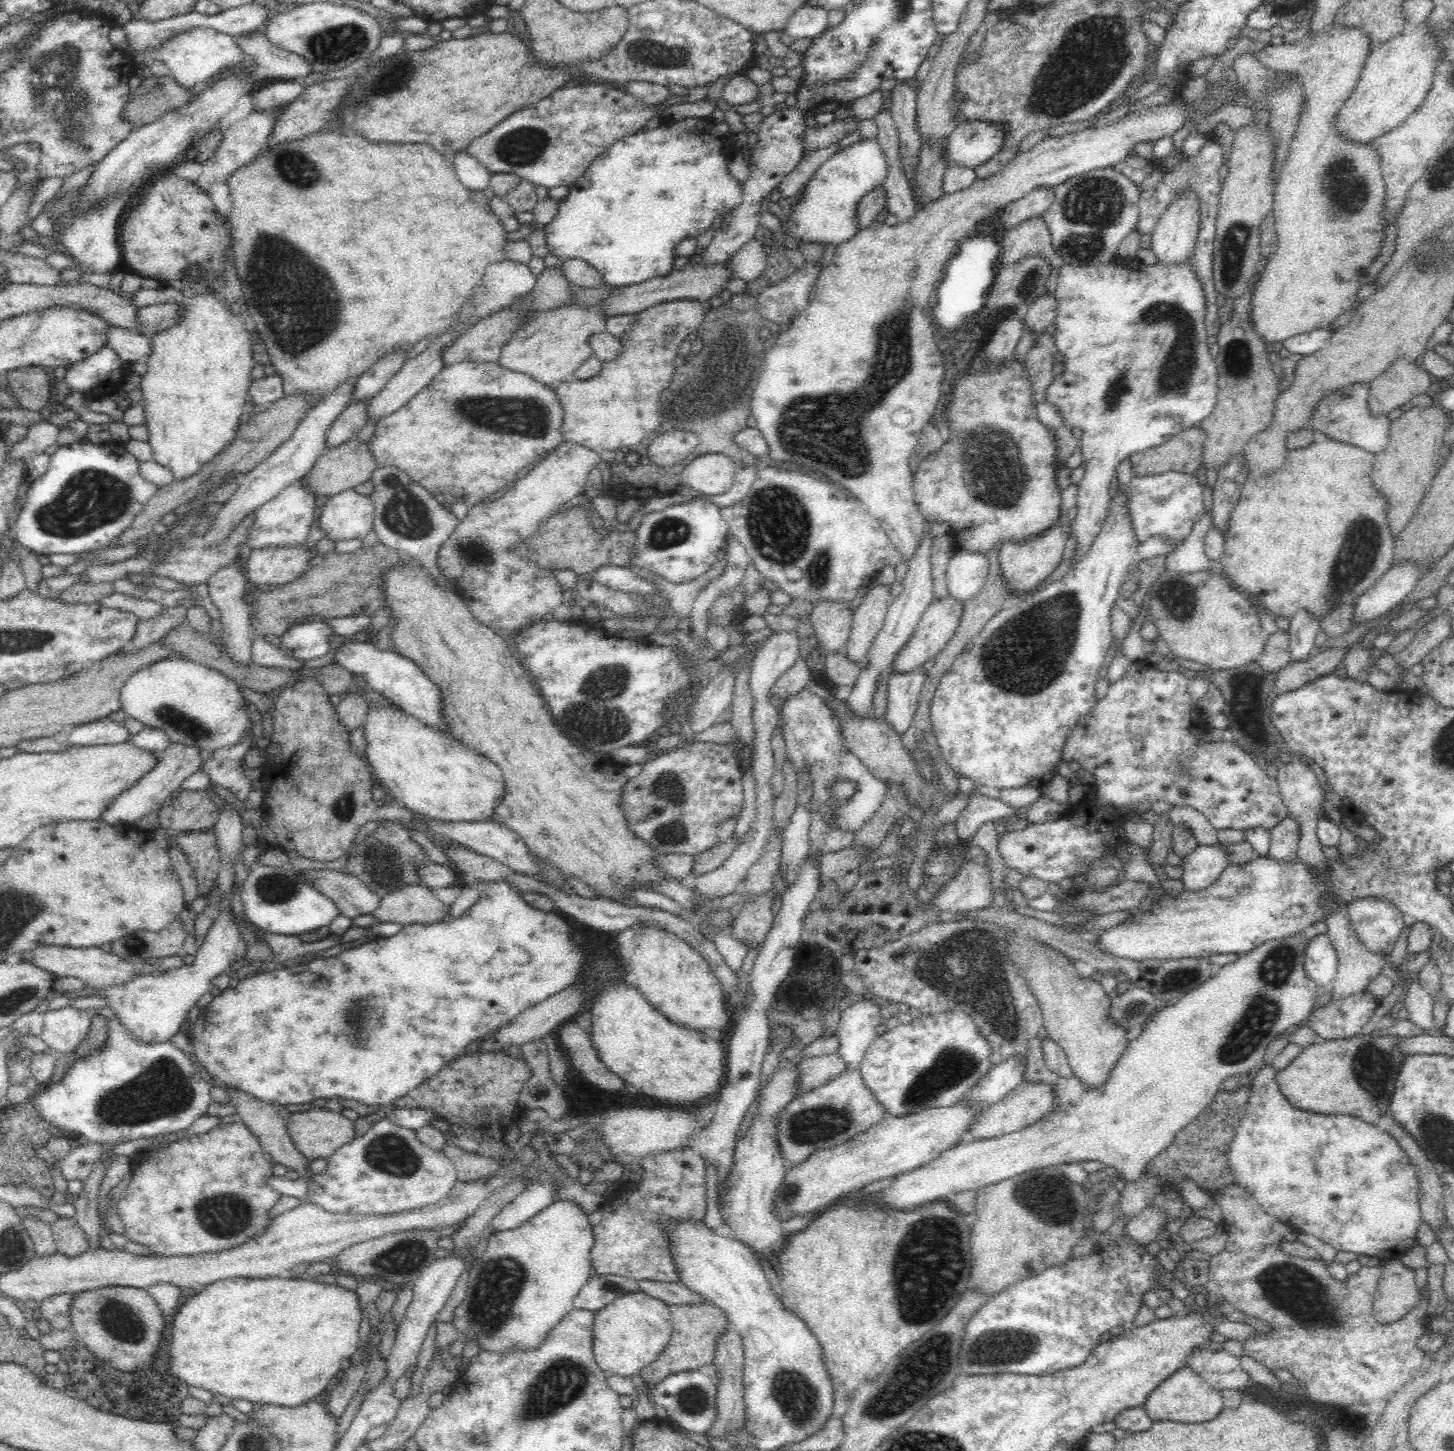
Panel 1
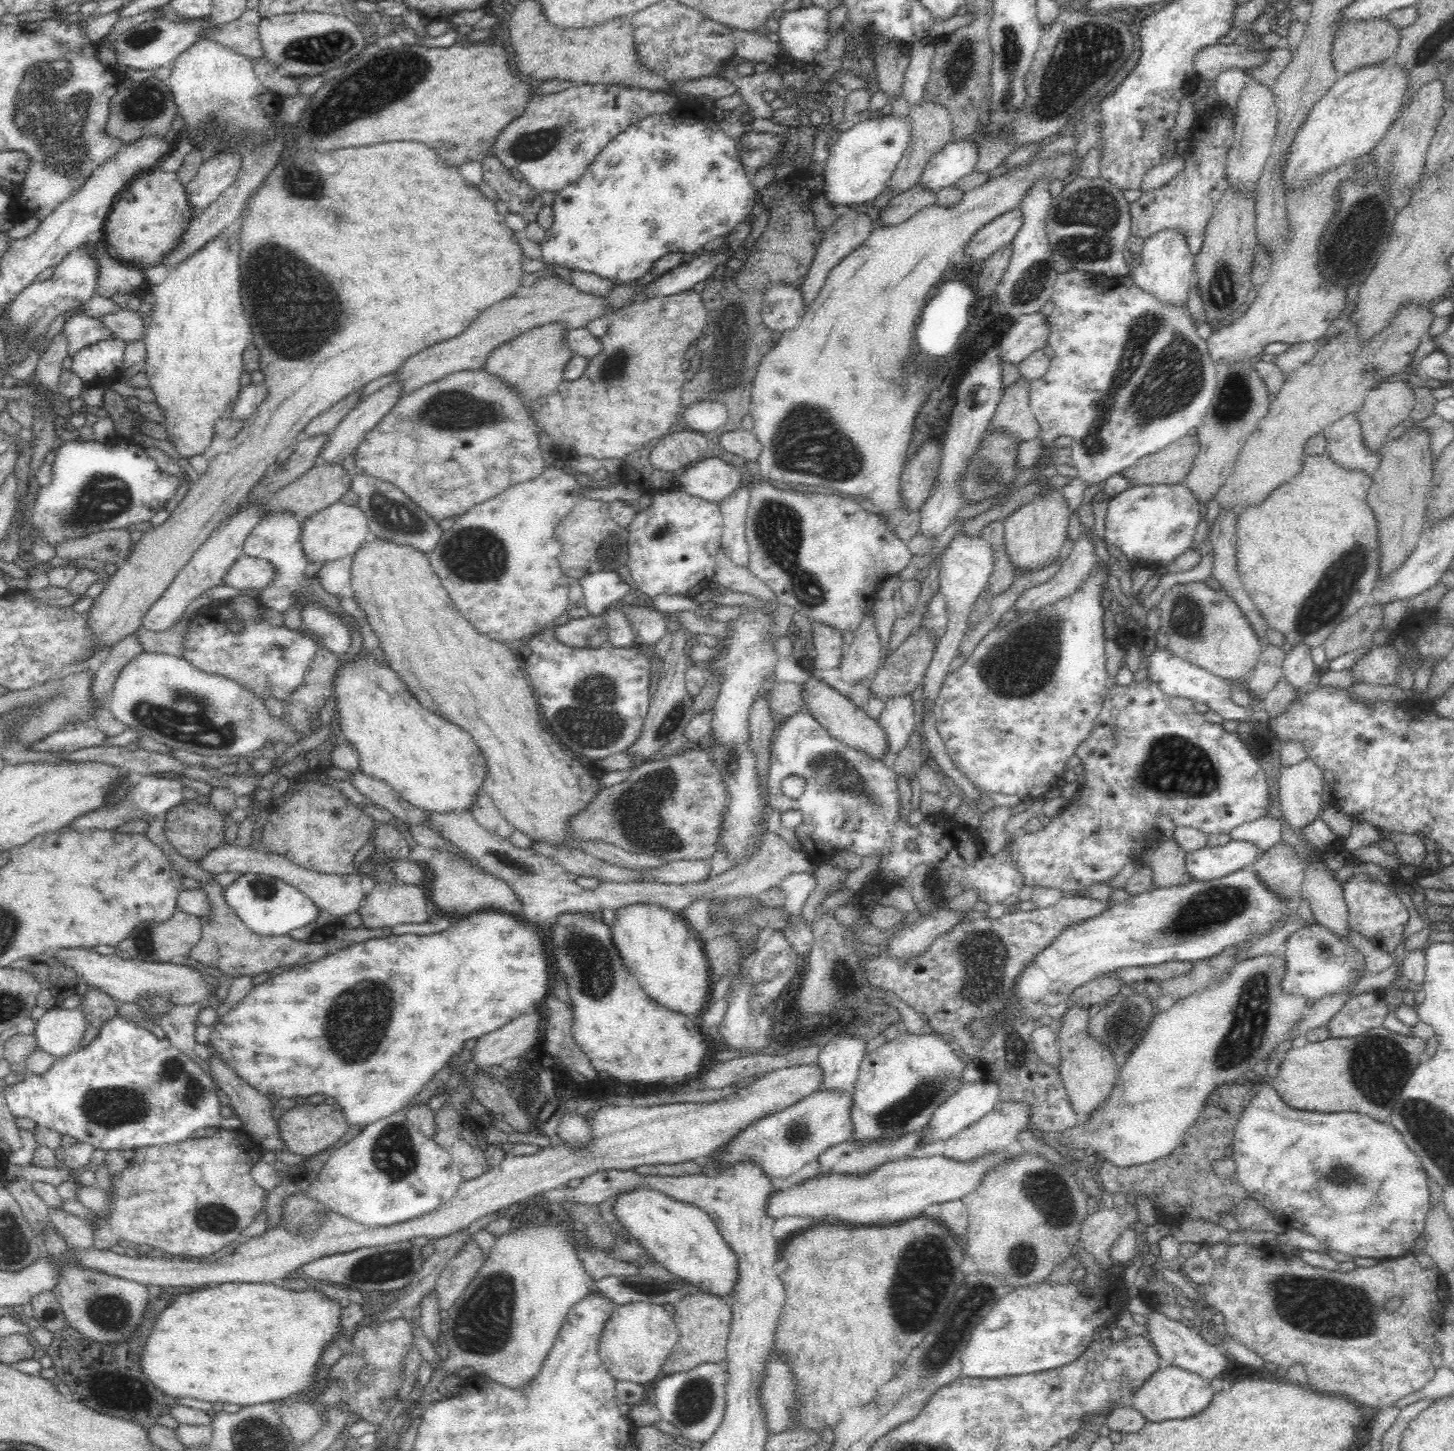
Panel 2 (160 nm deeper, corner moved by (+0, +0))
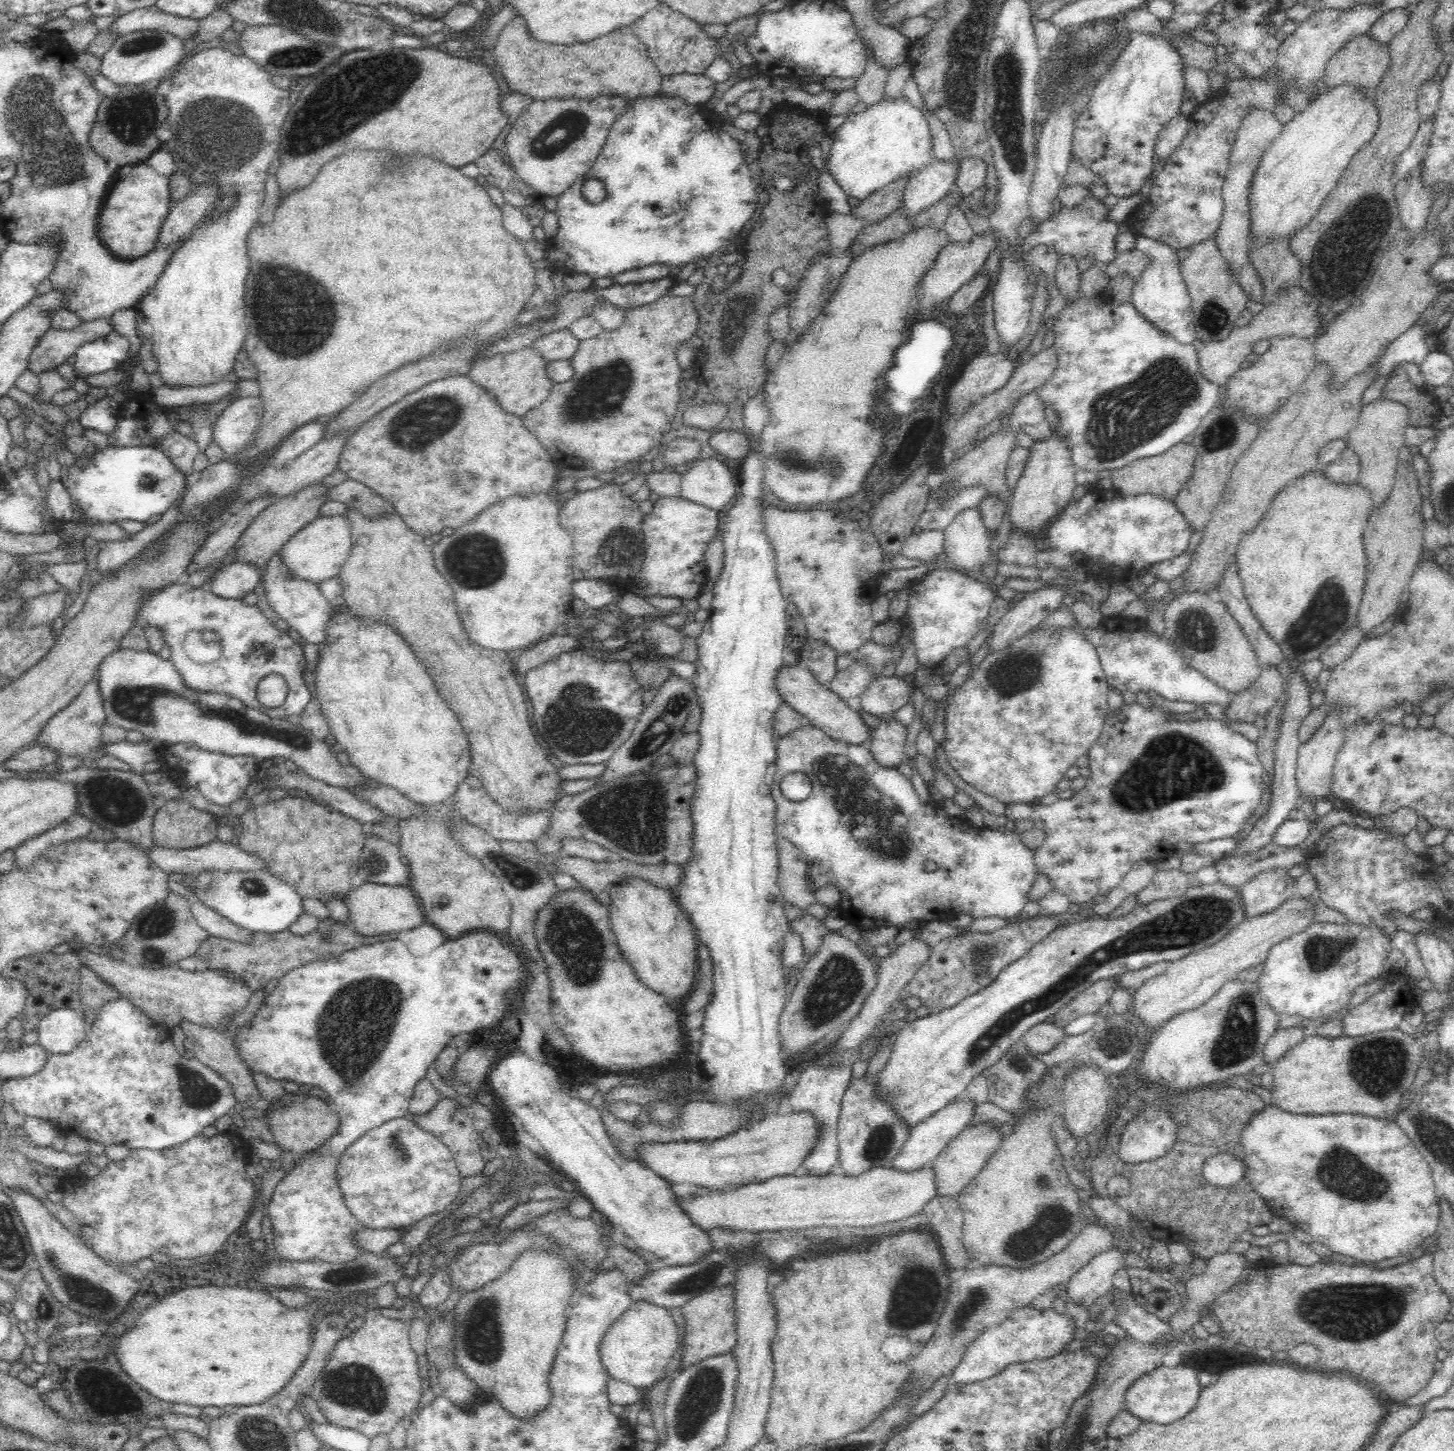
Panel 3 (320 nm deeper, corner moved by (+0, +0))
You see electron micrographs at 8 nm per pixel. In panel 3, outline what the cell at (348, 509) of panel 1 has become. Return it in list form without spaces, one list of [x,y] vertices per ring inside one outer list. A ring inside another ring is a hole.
[[[345,515],[318,516],[292,536],[279,551],[281,560],[295,578],[318,582],[340,574],[352,546],[352,531]]]

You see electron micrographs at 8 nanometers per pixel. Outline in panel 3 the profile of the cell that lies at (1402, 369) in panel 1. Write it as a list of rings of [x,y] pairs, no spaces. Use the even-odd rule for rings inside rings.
[[[1380,398],[1363,406],[1356,426],[1346,437],[1347,444],[1352,447],[1360,459],[1361,467],[1356,482],[1371,494],[1373,506],[1380,506],[1392,492],[1398,452],[1405,445],[1404,432],[1409,426],[1408,417],[1409,411],[1404,407],[1404,403]]]

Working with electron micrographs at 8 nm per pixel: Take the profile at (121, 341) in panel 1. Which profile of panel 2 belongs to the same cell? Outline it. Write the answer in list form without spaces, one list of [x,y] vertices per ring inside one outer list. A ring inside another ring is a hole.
[[[74,314],[66,320],[63,333],[68,341],[68,354],[73,357],[84,346],[104,339],[114,339],[104,323],[96,318]]]

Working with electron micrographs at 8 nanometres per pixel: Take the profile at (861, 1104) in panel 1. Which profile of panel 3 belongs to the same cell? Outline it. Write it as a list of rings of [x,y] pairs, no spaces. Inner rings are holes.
[[[809,1112],[768,1114],[748,1128],[705,1141],[676,1141],[642,1143],[637,1150],[639,1160],[660,1178],[676,1184],[698,1184],[709,1189],[733,1188],[775,1176],[793,1175],[806,1155],[820,1140],[823,1128]]]

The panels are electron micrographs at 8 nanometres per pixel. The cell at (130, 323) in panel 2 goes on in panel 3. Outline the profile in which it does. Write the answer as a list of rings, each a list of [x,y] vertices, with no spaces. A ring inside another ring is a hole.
[[[108,318],[84,322],[72,330],[50,329],[33,348],[33,361],[28,369],[36,375],[44,369],[56,369],[66,358],[75,354],[79,346],[106,336],[110,332],[114,332],[114,327]]]

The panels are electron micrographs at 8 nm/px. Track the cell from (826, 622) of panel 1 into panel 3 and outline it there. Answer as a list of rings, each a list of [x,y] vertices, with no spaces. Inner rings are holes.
[[[814,640],[811,647],[801,649],[798,661],[804,665],[816,680],[827,685],[838,672],[836,670],[836,651],[821,640]]]

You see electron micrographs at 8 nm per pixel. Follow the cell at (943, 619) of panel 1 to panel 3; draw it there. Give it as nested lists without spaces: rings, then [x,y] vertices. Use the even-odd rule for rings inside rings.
[[[878,676],[860,695],[860,708],[872,716],[893,714],[909,702],[914,687],[914,679]]]

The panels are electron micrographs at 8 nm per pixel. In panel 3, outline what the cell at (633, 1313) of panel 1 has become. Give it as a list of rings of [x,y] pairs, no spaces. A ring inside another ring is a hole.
[[[633,1301],[606,1330],[600,1343],[600,1357],[610,1378],[641,1390],[664,1377],[664,1368],[670,1364],[678,1348],[678,1326],[667,1308],[648,1301]]]

